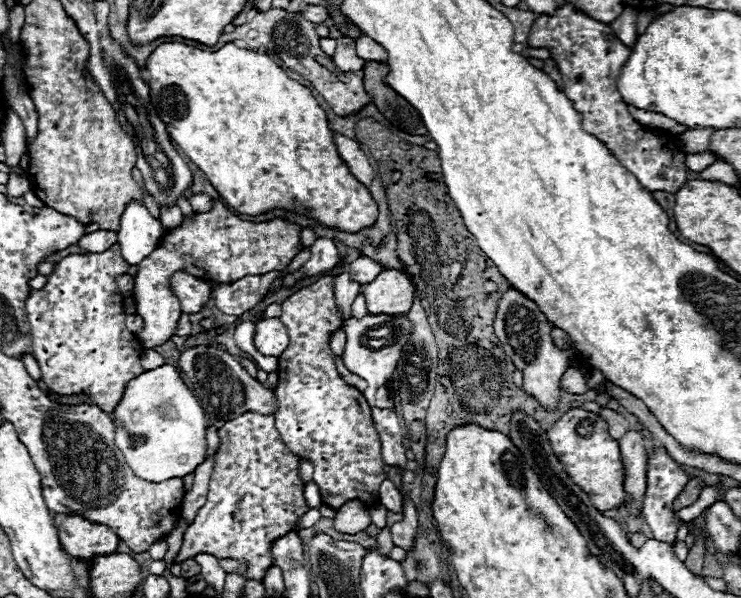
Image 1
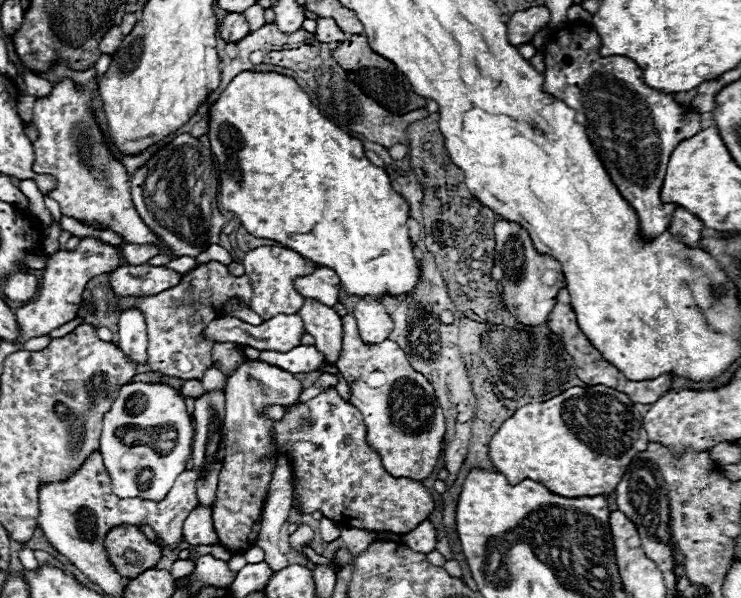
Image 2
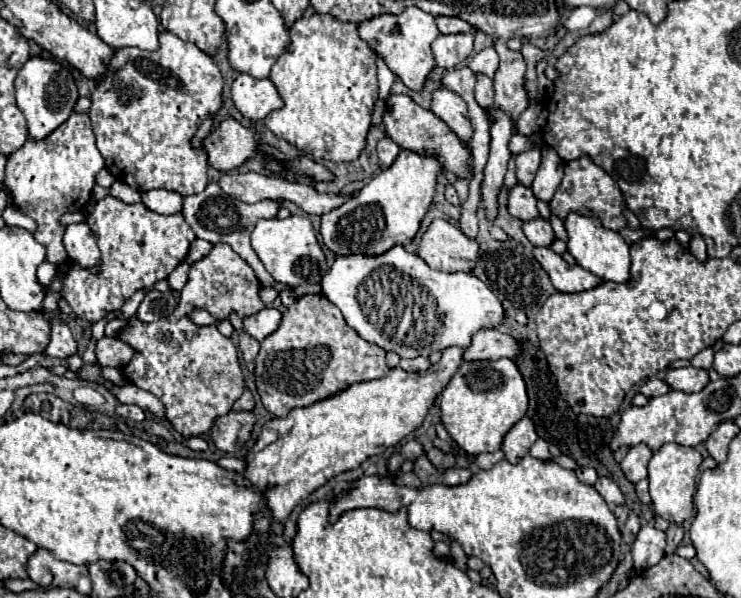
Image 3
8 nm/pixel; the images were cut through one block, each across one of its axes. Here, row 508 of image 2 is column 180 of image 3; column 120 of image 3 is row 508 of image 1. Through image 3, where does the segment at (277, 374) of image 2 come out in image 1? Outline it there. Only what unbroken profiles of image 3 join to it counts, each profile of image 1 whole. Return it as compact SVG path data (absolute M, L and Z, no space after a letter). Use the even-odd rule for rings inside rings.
M244 412L242 416L226 422L220 430L220 448L214 454L212 476L208 484L208 498L206 504L200 508L194 522L186 528L182 550L176 562L184 562L194 558L196 554L212 554L216 558L230 558L240 560L246 564L244 578L262 582L266 570L272 566L272 544L280 536L288 534L298 518L308 512L304 502L304 484L300 480L300 458L292 454L280 438L276 430L274 416L258 414L258 412Z

